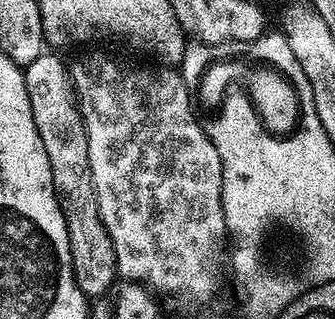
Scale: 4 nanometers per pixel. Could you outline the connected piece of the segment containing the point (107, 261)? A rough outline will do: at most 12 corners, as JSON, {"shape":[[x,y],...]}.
{"shape":[[25,64],[26,102],[66,222],[74,286],[105,295],[118,273],[98,216],[68,67]]}

